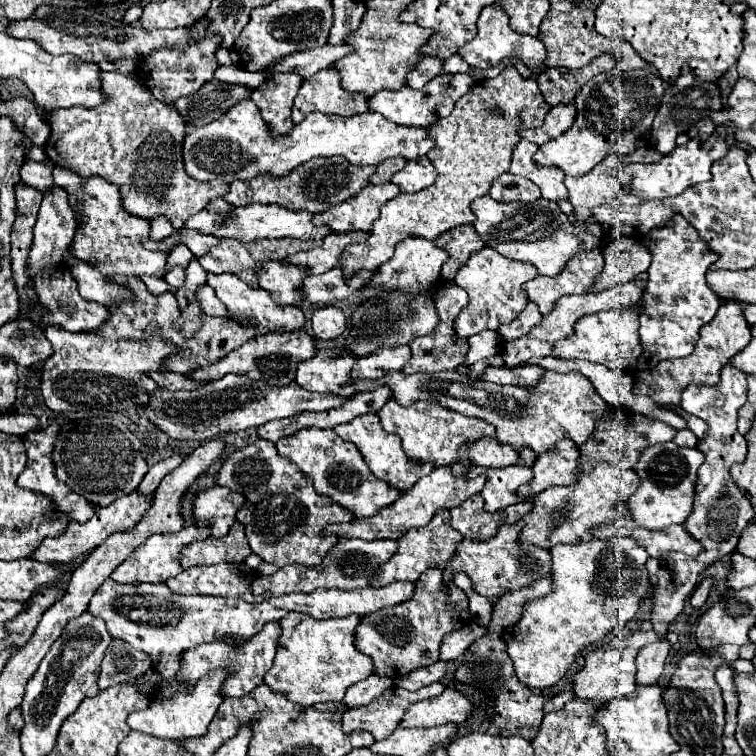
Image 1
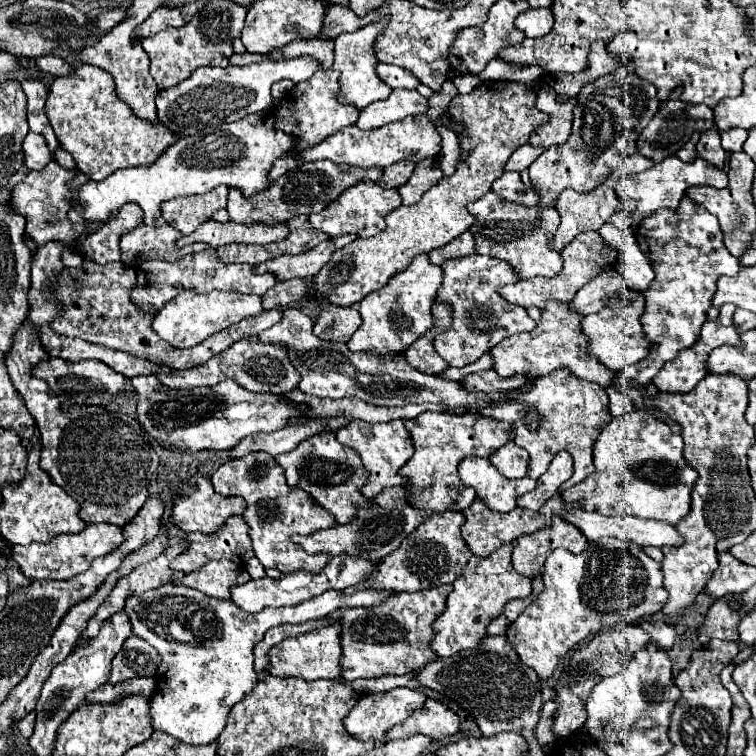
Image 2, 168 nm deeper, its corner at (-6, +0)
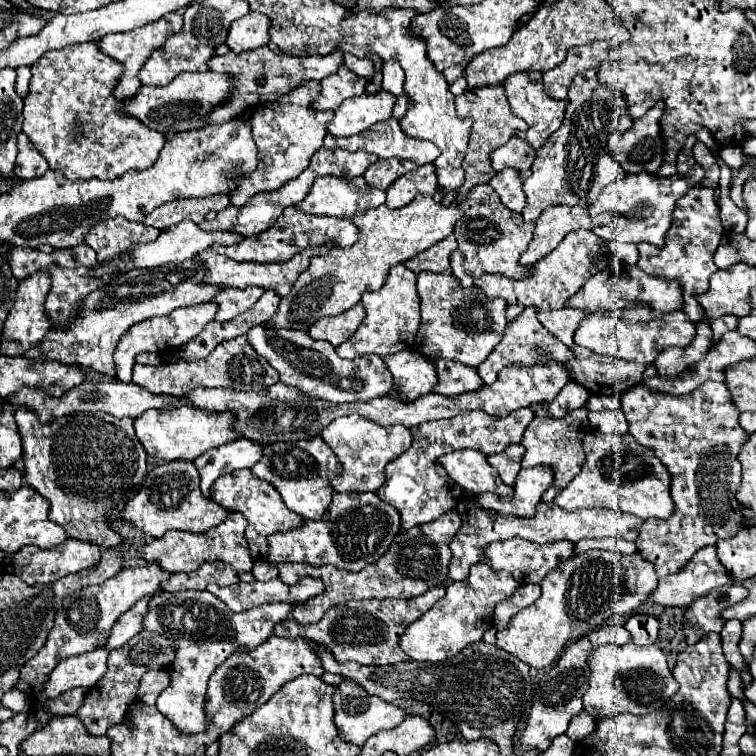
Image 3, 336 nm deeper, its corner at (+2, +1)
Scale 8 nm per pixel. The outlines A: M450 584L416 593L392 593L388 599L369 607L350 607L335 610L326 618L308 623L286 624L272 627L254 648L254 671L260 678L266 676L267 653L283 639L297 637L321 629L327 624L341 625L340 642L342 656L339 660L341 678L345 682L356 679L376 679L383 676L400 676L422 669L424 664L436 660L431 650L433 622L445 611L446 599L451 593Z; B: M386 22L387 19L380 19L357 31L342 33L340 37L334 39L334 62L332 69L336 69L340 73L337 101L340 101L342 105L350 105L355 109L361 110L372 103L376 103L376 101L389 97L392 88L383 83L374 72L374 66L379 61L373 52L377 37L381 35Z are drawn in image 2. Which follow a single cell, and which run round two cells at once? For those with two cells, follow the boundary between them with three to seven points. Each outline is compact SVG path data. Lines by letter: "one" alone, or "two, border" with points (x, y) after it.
A: one
B: one

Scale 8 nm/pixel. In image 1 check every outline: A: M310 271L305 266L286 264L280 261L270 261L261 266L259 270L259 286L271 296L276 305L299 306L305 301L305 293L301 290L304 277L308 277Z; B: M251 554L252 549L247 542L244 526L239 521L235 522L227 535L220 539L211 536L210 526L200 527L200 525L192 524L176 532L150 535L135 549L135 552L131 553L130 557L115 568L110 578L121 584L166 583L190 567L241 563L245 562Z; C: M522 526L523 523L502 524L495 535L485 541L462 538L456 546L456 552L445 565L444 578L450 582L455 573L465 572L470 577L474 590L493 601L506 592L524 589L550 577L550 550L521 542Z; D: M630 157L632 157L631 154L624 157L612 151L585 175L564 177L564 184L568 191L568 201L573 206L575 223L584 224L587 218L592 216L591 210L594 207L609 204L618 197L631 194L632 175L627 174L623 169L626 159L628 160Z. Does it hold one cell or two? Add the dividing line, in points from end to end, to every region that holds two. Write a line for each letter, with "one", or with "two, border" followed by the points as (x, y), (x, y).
A: one
B: two, border (212, 536), (206, 537), (203, 540), (193, 541), (181, 551), (179, 562), (184, 569)
C: one
D: one

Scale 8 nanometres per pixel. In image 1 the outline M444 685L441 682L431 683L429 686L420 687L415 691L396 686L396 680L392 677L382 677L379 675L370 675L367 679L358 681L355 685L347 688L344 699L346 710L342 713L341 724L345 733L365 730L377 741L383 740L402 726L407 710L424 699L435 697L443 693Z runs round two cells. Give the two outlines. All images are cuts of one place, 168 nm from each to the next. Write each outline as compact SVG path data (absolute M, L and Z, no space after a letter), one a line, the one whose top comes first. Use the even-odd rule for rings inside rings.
M370 675L367 679L358 681L355 685L347 688L342 702L344 702L346 708L351 709L370 705L386 689L394 686L396 686L396 680L392 677Z
M441 682L431 683L429 686L420 687L415 691L404 689L404 687L390 687L383 692L379 698L371 702L370 705L365 705L358 708L346 708L342 713L341 724L342 730L345 733L353 733L353 731L365 730L373 736L377 741L383 740L391 735L402 726L403 718L405 718L407 710L424 699L429 699L430 697L435 697L443 693L444 685Z

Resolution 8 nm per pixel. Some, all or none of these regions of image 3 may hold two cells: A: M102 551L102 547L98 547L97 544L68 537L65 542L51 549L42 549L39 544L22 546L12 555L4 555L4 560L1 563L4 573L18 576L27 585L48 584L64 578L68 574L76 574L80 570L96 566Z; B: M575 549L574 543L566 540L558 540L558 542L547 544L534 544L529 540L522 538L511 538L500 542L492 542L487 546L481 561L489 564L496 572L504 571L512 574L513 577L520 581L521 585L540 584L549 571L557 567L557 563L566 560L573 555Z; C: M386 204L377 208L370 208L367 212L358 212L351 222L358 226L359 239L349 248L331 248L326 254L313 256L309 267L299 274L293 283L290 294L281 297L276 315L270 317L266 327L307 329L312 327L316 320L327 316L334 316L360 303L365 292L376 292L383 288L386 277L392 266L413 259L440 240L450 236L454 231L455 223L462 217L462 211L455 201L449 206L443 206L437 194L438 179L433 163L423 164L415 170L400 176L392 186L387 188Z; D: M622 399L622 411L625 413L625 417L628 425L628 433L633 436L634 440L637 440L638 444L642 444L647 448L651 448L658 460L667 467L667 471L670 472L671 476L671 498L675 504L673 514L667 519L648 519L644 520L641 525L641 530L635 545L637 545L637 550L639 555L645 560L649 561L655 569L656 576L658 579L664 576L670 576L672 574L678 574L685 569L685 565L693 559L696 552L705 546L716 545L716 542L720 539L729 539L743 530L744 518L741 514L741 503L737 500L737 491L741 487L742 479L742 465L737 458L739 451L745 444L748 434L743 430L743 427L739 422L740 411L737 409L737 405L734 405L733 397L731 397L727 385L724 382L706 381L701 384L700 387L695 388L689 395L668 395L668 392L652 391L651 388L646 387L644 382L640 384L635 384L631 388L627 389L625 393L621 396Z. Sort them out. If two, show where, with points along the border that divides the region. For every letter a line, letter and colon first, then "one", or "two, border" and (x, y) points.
A: one
B: one
C: two, border (436, 196), (418, 194), (408, 203), (398, 208), (391, 208), (385, 205)
D: one

